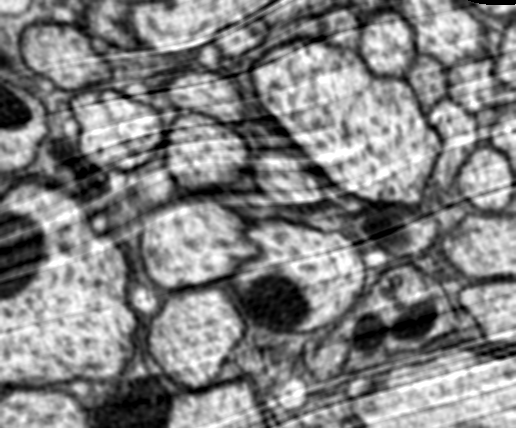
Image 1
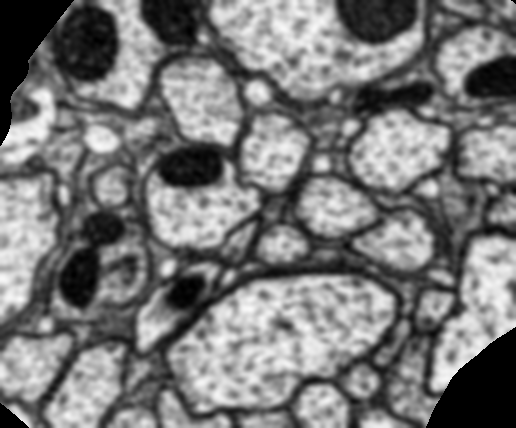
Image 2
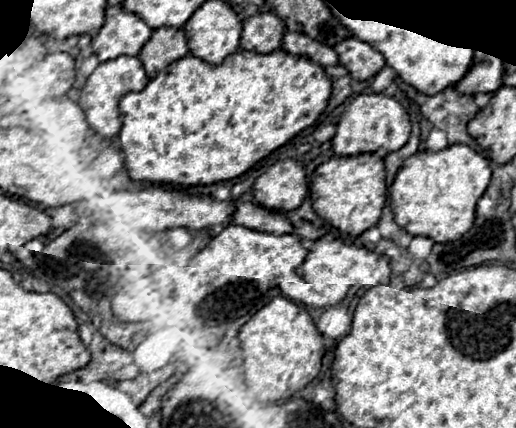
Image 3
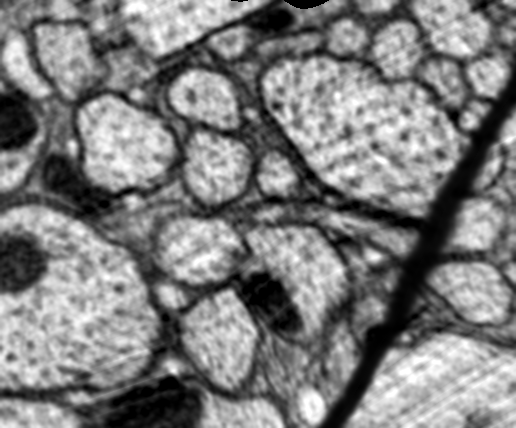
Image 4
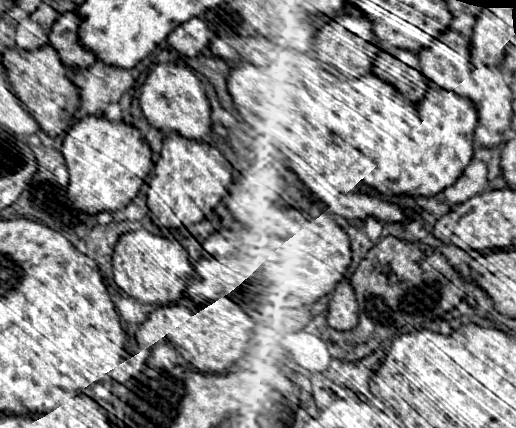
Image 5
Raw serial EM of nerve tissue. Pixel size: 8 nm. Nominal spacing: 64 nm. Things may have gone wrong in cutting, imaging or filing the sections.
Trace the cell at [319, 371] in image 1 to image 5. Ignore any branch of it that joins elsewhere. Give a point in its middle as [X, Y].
[344, 314]

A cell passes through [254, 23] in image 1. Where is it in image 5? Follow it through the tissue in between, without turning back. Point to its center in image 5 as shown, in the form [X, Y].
[190, 39]

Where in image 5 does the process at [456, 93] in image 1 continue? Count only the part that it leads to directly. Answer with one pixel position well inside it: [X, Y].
[448, 64]

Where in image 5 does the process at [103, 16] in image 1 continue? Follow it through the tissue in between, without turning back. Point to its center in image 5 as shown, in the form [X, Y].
[65, 35]

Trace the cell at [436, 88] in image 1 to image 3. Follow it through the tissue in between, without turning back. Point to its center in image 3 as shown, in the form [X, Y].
[167, 44]

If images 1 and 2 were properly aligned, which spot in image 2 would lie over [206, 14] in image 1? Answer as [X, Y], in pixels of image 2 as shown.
[480, 306]

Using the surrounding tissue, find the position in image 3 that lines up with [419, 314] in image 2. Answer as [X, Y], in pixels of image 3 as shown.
[342, 59]

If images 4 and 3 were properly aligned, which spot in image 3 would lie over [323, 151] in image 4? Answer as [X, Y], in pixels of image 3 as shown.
[243, 146]

